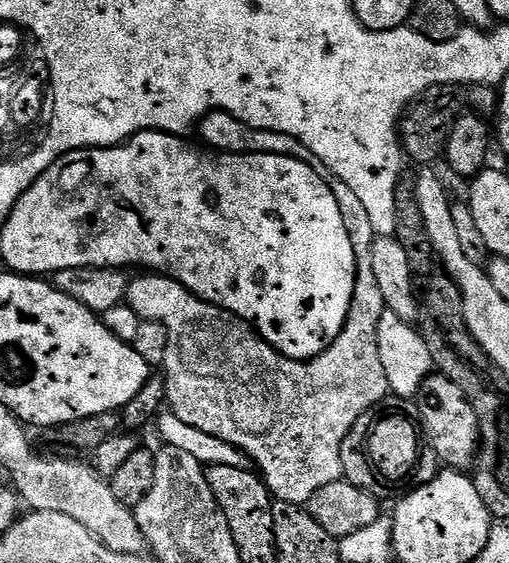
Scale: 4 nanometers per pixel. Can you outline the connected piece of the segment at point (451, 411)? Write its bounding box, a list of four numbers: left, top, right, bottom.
[418,374,482,470]

